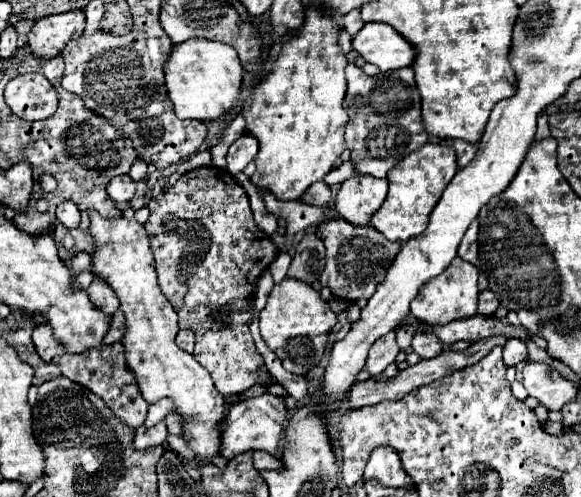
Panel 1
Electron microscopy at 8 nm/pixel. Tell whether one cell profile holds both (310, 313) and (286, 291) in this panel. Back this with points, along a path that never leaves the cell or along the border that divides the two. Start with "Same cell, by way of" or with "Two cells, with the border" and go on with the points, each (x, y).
Same cell, by way of (313, 304)

